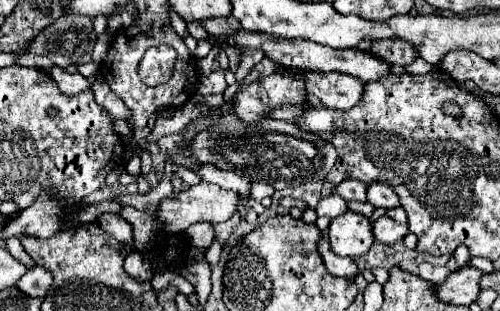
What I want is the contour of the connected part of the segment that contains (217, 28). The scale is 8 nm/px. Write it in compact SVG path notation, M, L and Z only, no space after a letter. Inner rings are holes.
M212 17L208 21L202 21L202 27L208 33L214 33L214 37L226 37L226 33L232 33L234 29L238 29L238 21L234 17Z

